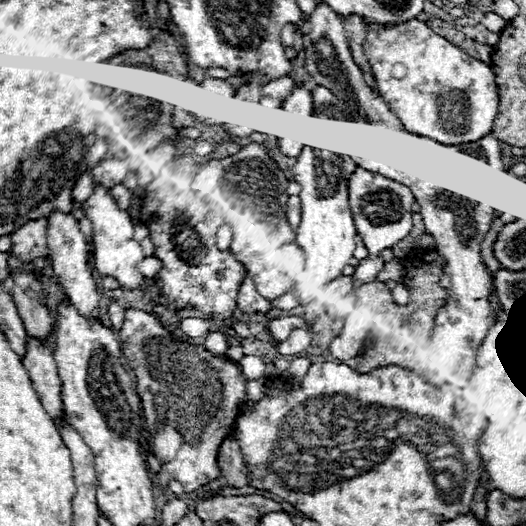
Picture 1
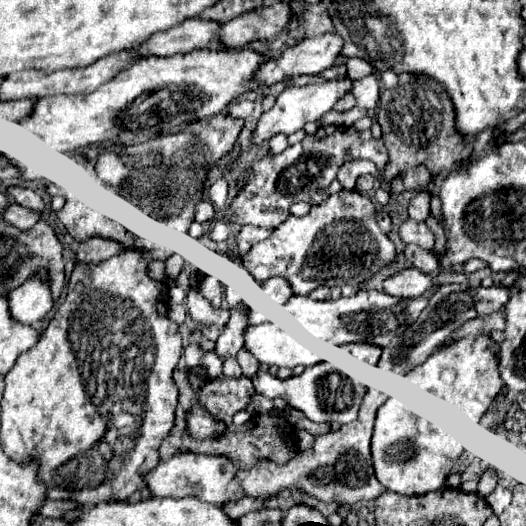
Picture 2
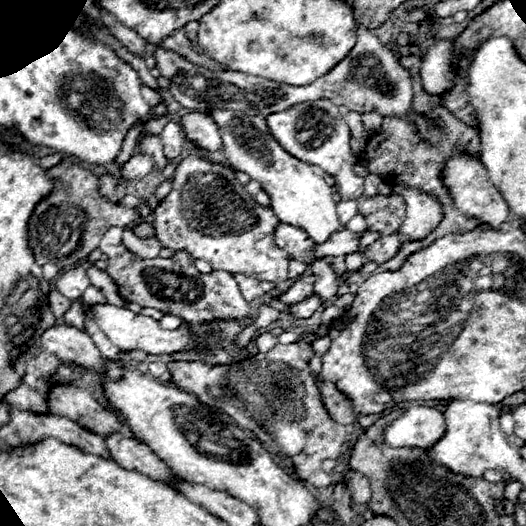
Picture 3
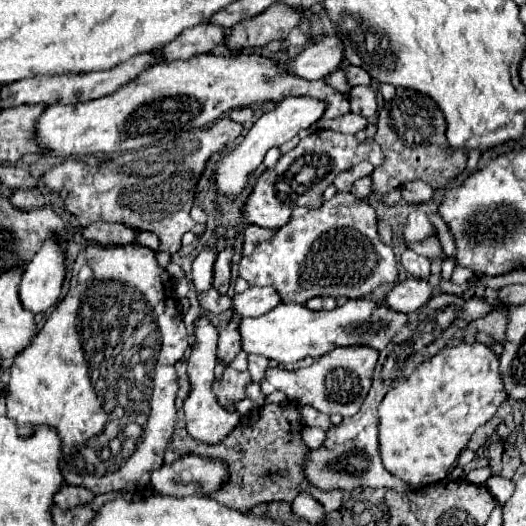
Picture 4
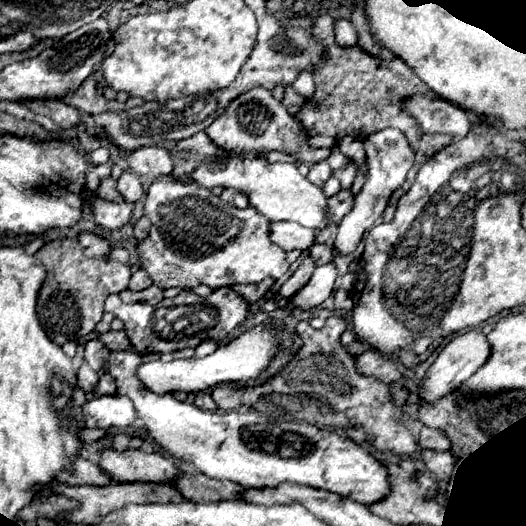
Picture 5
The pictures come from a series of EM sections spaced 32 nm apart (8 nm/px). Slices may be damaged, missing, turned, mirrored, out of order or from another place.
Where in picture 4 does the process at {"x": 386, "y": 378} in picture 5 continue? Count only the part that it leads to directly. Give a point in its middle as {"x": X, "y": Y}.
{"x": 106, "y": 234}

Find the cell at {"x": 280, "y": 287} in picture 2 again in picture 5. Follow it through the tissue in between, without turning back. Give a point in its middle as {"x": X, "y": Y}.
{"x": 288, "y": 235}

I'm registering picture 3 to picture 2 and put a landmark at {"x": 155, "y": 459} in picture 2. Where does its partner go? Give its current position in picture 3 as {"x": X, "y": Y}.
{"x": 476, "y": 231}

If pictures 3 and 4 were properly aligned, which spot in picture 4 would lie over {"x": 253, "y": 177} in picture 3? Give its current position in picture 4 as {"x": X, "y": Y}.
{"x": 337, "y": 307}

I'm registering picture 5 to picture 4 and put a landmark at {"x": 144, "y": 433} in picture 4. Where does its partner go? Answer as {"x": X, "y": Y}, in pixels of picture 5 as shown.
{"x": 451, "y": 174}

